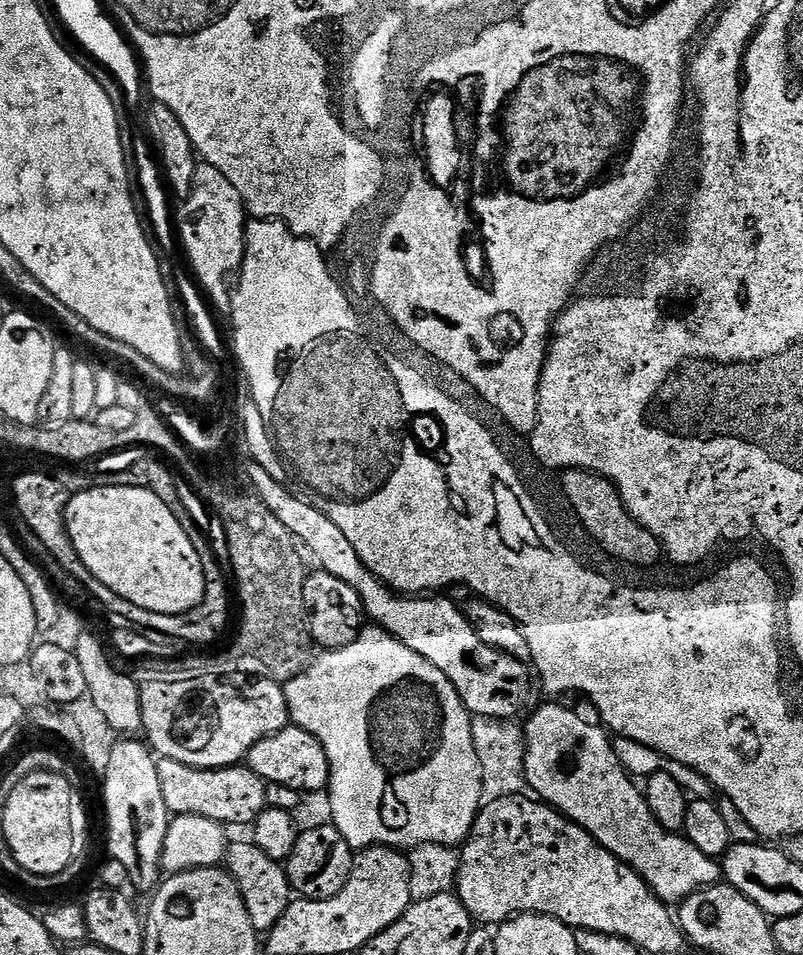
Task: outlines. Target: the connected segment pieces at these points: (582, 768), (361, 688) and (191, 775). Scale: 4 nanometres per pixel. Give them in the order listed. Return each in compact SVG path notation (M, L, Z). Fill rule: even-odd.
M544 704L529 718L526 723L525 776L530 786L541 794L543 803L555 808L561 816L567 816L579 828L585 828L611 856L617 856L623 864L631 866L652 887L653 894L669 906L679 905L699 888L721 883L722 868L713 857L702 854L702 850L682 834L668 832L662 822L654 818L641 785L636 785L639 783L619 761L613 748L613 737L599 723L596 724L583 720L578 713L560 704Z
M365 626L360 629L358 638L350 642L350 646L321 651L302 674L298 674L283 685L283 690L291 723L314 734L314 738L318 738L318 742L322 742L326 750L326 758L330 762L330 778L326 791L332 807L332 824L340 831L342 838L346 838L346 842L353 850L377 846L411 850L426 843L460 846L472 836L472 827L484 800L483 766L479 761L478 751L475 750L472 733L473 715L462 702L462 698L454 690L450 690L438 666L426 662L422 654L410 650L410 646L403 644L384 628Z
M163 758L157 759L158 782L162 782L162 798L166 798L169 813L181 816L182 814L198 814L202 818L210 818L214 822L225 826L232 824L255 824L258 814L264 811L267 805L267 784L258 774L254 774L246 766L234 768L191 768L182 762L174 762Z

